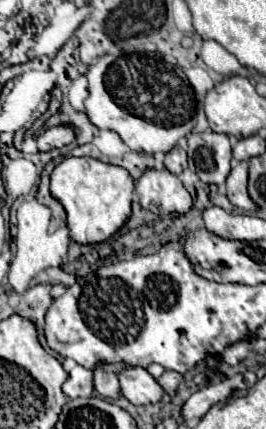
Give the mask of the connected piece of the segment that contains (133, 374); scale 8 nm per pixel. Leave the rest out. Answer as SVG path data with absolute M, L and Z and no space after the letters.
M126 368L118 374L118 380L124 398L132 404L156 404L164 396L162 386L148 374L146 368Z

